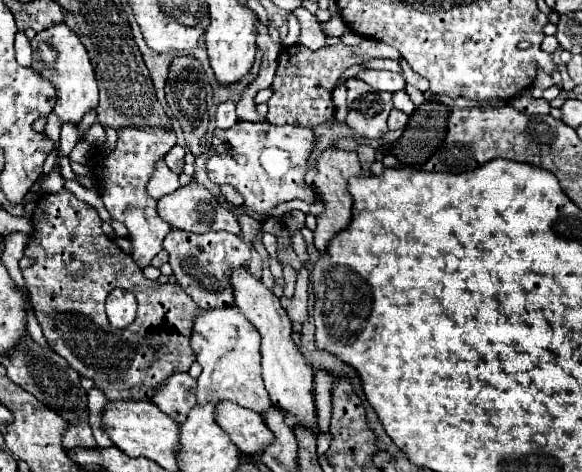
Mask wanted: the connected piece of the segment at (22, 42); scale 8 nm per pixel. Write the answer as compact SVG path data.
M18 31L16 33L16 61L24 67L30 67L32 63L32 51L30 51L30 41L26 37L26 33Z

